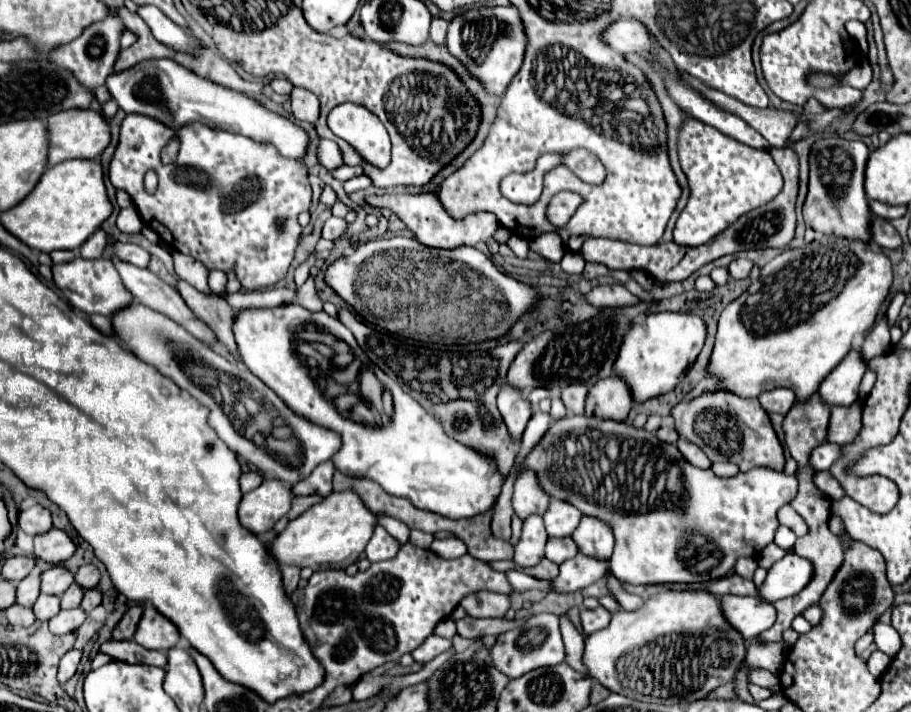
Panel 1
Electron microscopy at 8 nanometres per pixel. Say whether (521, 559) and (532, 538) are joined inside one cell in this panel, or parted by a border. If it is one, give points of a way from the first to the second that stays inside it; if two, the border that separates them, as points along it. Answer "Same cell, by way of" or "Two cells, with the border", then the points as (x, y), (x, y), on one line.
Same cell, by way of (528, 551)

